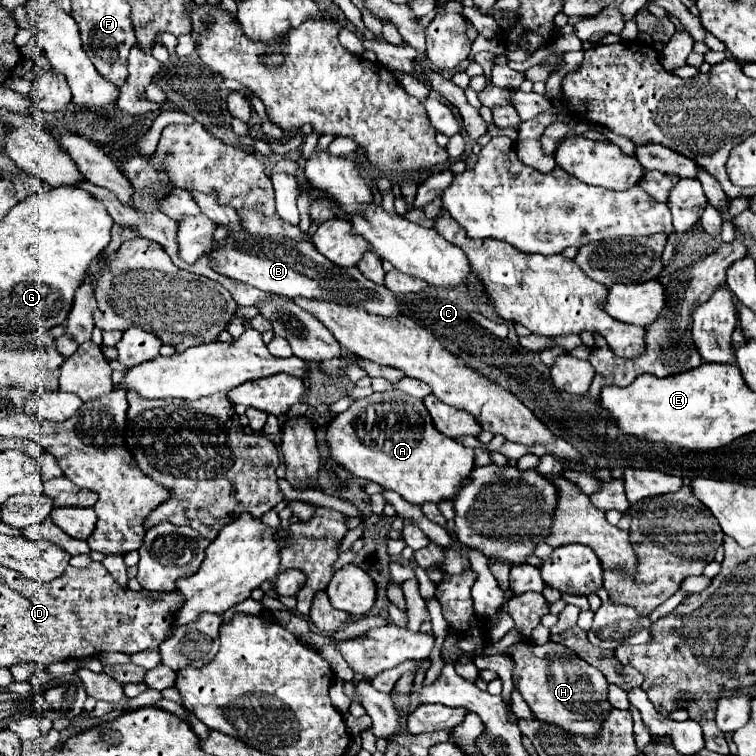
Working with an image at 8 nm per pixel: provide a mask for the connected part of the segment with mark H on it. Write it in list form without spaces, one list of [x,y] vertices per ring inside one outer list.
[[[517,642],[507,652],[513,654],[515,660],[513,682],[537,720],[555,724],[561,730],[583,738],[599,736],[599,726],[603,726],[603,718],[607,714],[605,710],[611,710],[613,706],[607,702],[609,682],[597,668],[589,666],[569,648],[555,642],[547,642],[543,646]]]

